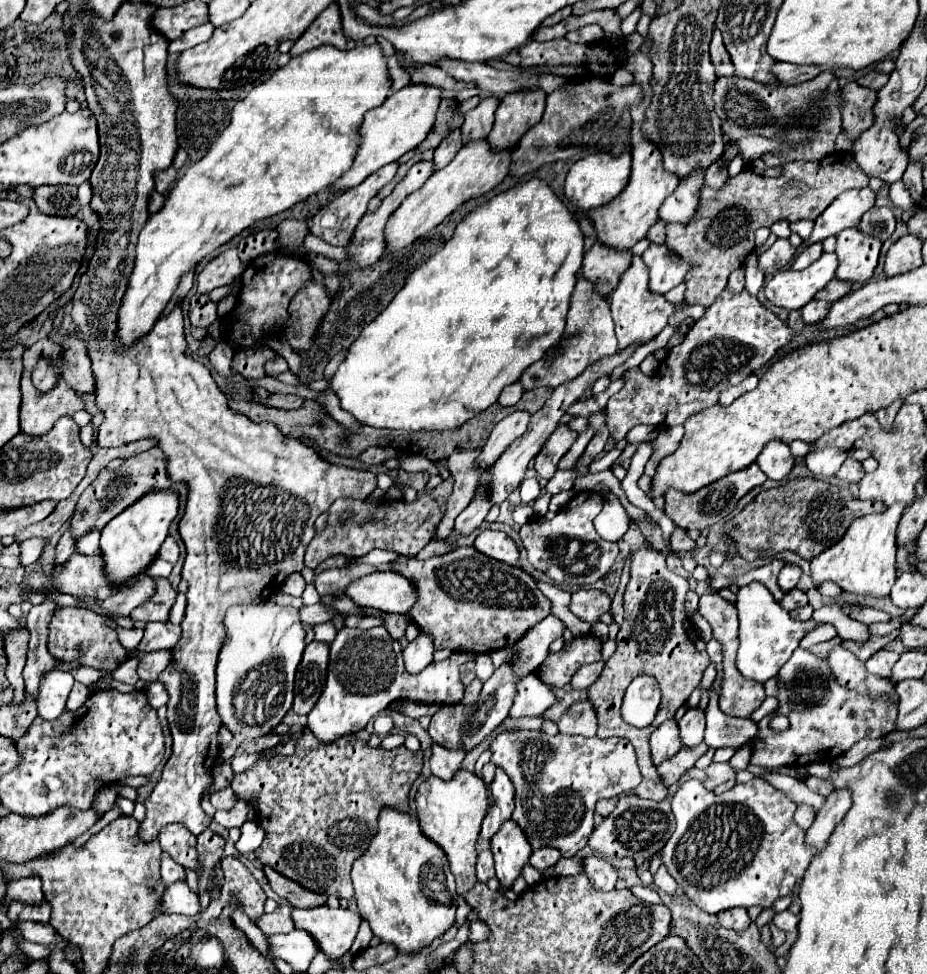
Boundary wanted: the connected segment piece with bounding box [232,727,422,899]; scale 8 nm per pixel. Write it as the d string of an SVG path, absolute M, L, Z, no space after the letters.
M306 727L298 737L298 745L292 755L276 755L256 763L244 773L236 773L232 789L238 799L250 803L256 809L258 825L266 831L264 843L256 849L256 859L262 865L270 865L284 877L298 881L310 891L350 899L354 897L350 883L352 861L364 853L364 847L368 847L372 835L376 833L376 819L382 807L410 811L408 793L420 769L422 751L410 751L406 745L392 751L382 747L372 749L366 741L360 741L354 735L344 735L332 743L322 743Z

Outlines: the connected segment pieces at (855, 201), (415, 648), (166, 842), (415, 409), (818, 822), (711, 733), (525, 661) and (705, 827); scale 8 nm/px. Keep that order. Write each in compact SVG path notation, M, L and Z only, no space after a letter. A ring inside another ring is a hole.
M870 187L848 189L816 219L816 227L806 243L824 241L830 235L838 235L842 229L858 227L862 215L876 203L876 193Z
M420 633L410 645L404 649L404 665L410 673L420 673L434 657L434 637L430 633Z
M170 823L162 827L158 841L162 851L166 851L176 863L196 869L196 835L192 835L184 825Z
M532 177L524 183L514 185L508 191L494 195L490 201L478 205L466 217L462 217L462 221L454 229L454 235L444 245L444 249L410 273L406 285L396 293L396 299L392 299L392 303L368 327L364 327L356 343L352 343L348 351L348 359L340 363L334 381L330 385L334 393L340 397L342 409L350 411L362 425L370 425L370 427L390 427L390 429L406 429L406 431L418 431L418 429L444 431L444 429L460 427L460 423L466 423L468 419L472 419L474 415L496 403L500 391L506 385L518 381L526 367L542 359L544 351L548 351L548 347L554 347L560 341L564 333L566 315L570 309L572 291L578 281L576 273L582 267L582 259L584 259L584 235L580 231L580 225L576 217L566 209L566 205L556 197L556 193L548 187L546 181Z
M832 791L826 797L826 803L816 813L812 827L806 829L806 845L810 845L816 851L816 855L820 855L826 849L836 825L844 819L850 805L850 791Z
M714 685L710 691L710 703L706 707L706 737L704 741L718 749L718 747L742 747L756 737L756 723L750 718L732 717L718 709L718 691Z
M548 615L546 619L542 619L536 627L530 629L530 643L516 643L514 645L514 653L518 653L518 669L520 677L524 677L526 673L532 673L550 653L550 643L558 637L564 635L566 625L554 617Z
M754 777L748 783L736 783L722 795L714 795L712 791L704 789L700 781L690 779L676 791L672 799L676 831L662 849L662 861L684 893L708 913L752 905L768 909L776 899L792 893L794 885L804 877L814 857L812 851L804 847L804 831L792 819L794 809L796 803L760 777Z

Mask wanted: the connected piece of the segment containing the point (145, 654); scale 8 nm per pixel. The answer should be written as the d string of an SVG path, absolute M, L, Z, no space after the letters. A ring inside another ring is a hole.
M164 649L162 651L140 651L136 657L138 657L138 677L146 683L158 679L160 671L168 667L172 659L170 651L164 651Z

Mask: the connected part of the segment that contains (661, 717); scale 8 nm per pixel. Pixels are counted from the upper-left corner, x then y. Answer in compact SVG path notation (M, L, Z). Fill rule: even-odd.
M640 549L632 557L630 583L624 591L624 623L618 631L618 645L614 655L604 663L600 677L588 687L588 701L592 703L598 717L598 737L616 735L628 739L638 755L638 765L642 769L642 783L632 791L638 797L662 801L668 795L656 765L650 755L650 735L666 719L672 719L676 709L684 705L688 695L700 685L704 669L710 665L706 653L706 643L688 623L684 599L688 593L688 581L666 567L666 553L656 549ZM638 675L654 675L660 687L662 701L654 723L646 729L636 729L622 721L620 703L626 687Z

